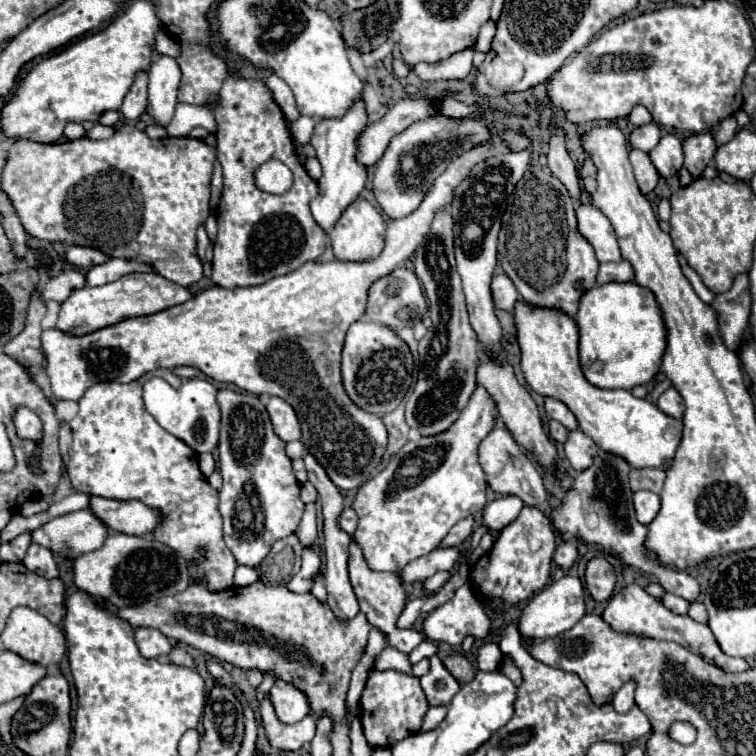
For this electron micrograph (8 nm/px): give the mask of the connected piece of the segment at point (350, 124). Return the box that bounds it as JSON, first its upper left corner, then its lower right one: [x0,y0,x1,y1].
[311,97,367,231]

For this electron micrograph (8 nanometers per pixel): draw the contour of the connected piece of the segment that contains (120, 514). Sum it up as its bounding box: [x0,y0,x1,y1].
[89,497,161,535]

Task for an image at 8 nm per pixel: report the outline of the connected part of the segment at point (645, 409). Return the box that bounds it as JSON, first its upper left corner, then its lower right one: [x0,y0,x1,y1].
[515,299,683,467]

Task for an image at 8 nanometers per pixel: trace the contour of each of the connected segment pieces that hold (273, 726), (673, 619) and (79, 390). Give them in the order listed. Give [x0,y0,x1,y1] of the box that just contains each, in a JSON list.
[[261,694,316,751],[603,585,749,673],[41,143,491,489]]

